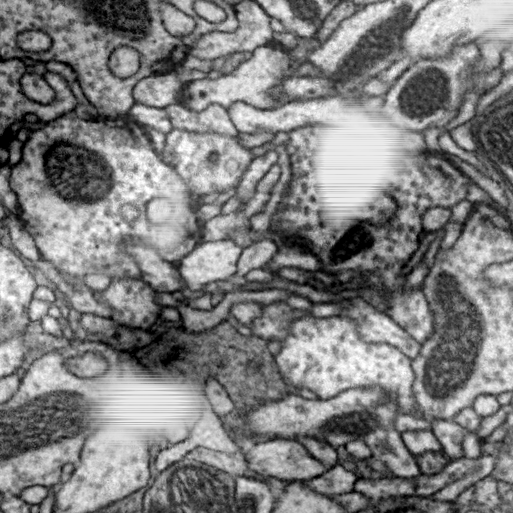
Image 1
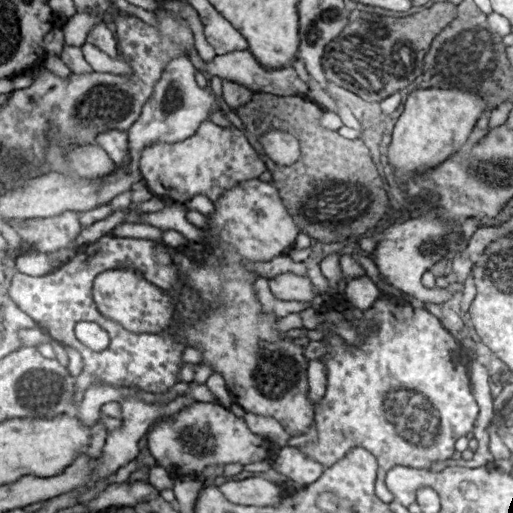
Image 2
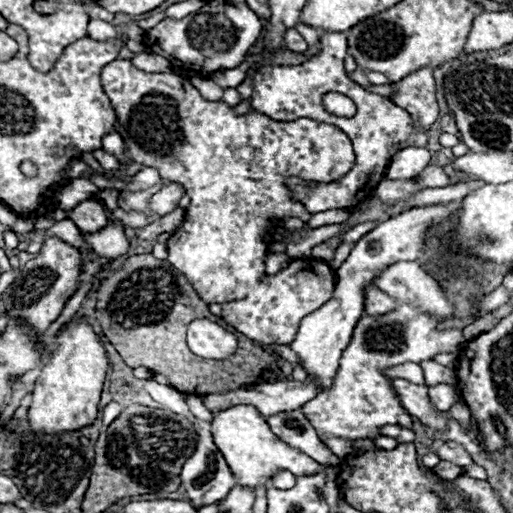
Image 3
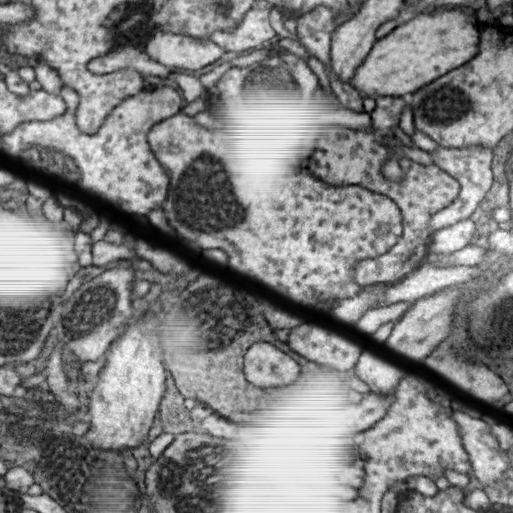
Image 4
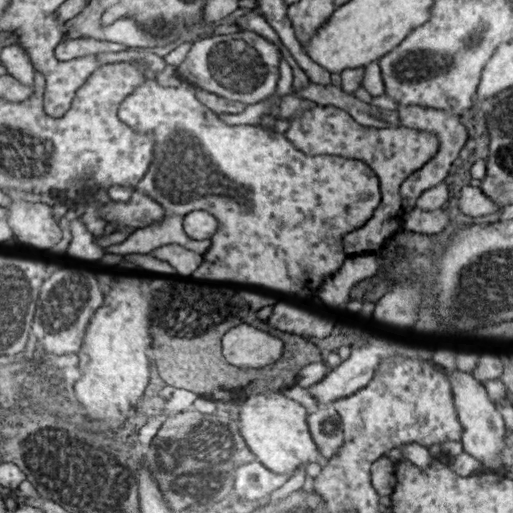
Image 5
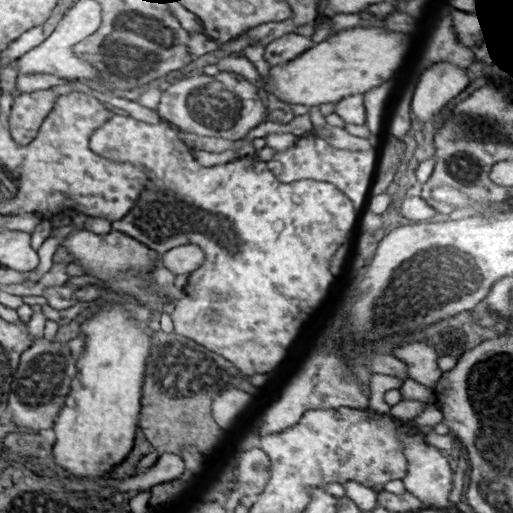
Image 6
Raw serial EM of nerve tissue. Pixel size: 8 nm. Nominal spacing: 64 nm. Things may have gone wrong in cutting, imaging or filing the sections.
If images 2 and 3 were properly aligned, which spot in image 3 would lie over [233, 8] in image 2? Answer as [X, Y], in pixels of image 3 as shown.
[290, 459]

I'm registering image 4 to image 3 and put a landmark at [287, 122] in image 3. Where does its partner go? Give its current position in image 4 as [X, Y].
[336, 190]

